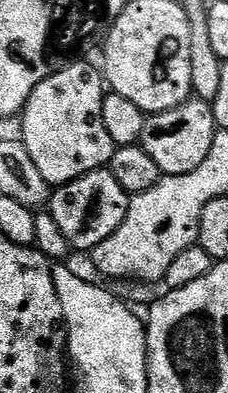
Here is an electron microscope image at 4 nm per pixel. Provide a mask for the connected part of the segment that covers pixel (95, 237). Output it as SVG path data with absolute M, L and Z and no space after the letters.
M98 168L73 182L58 185L49 196L49 210L57 226L61 226L61 234L69 238L75 250L96 248L112 236L125 218L128 203L129 195L107 168Z

